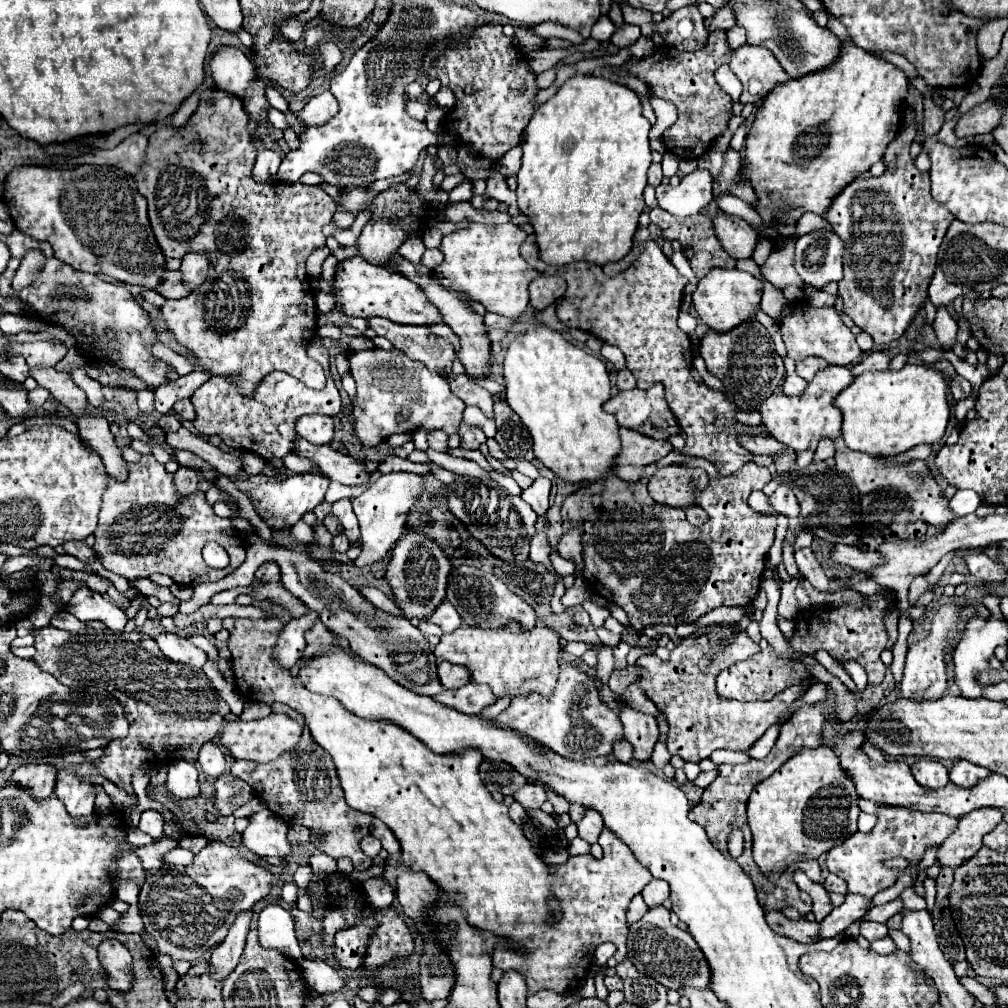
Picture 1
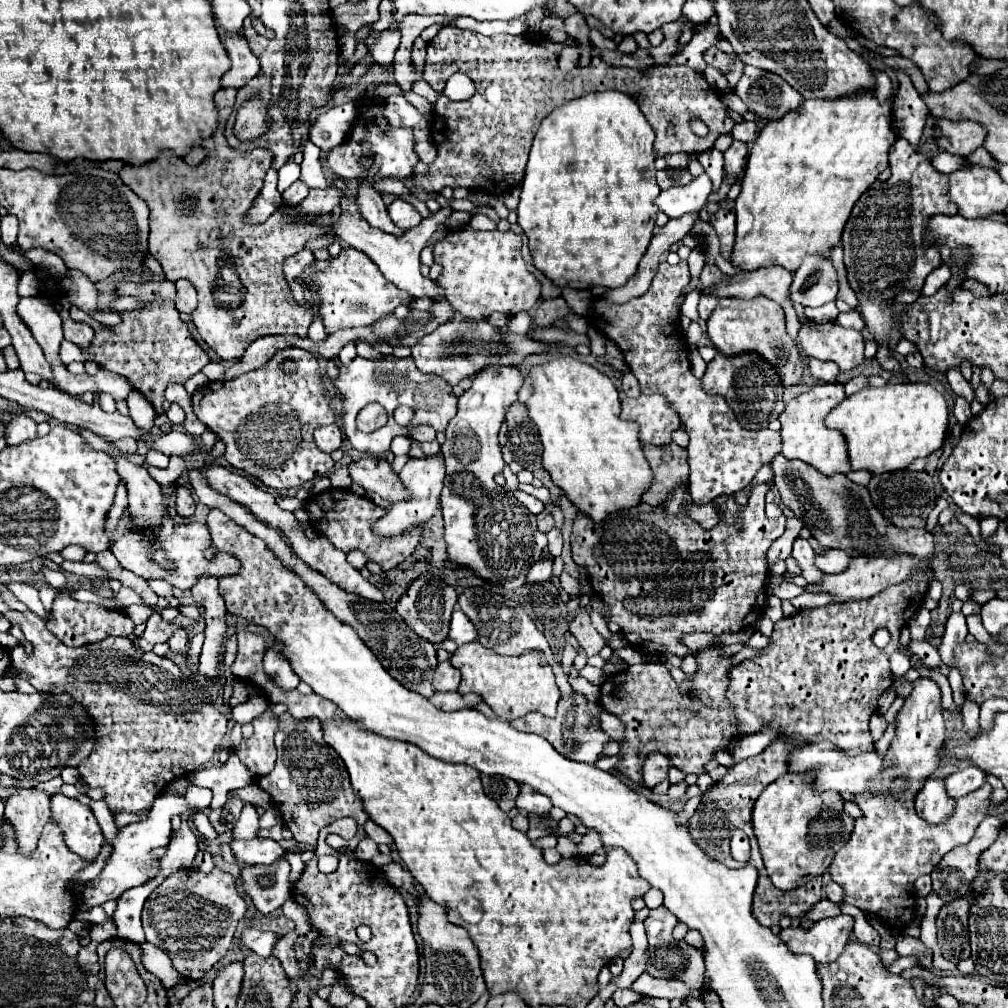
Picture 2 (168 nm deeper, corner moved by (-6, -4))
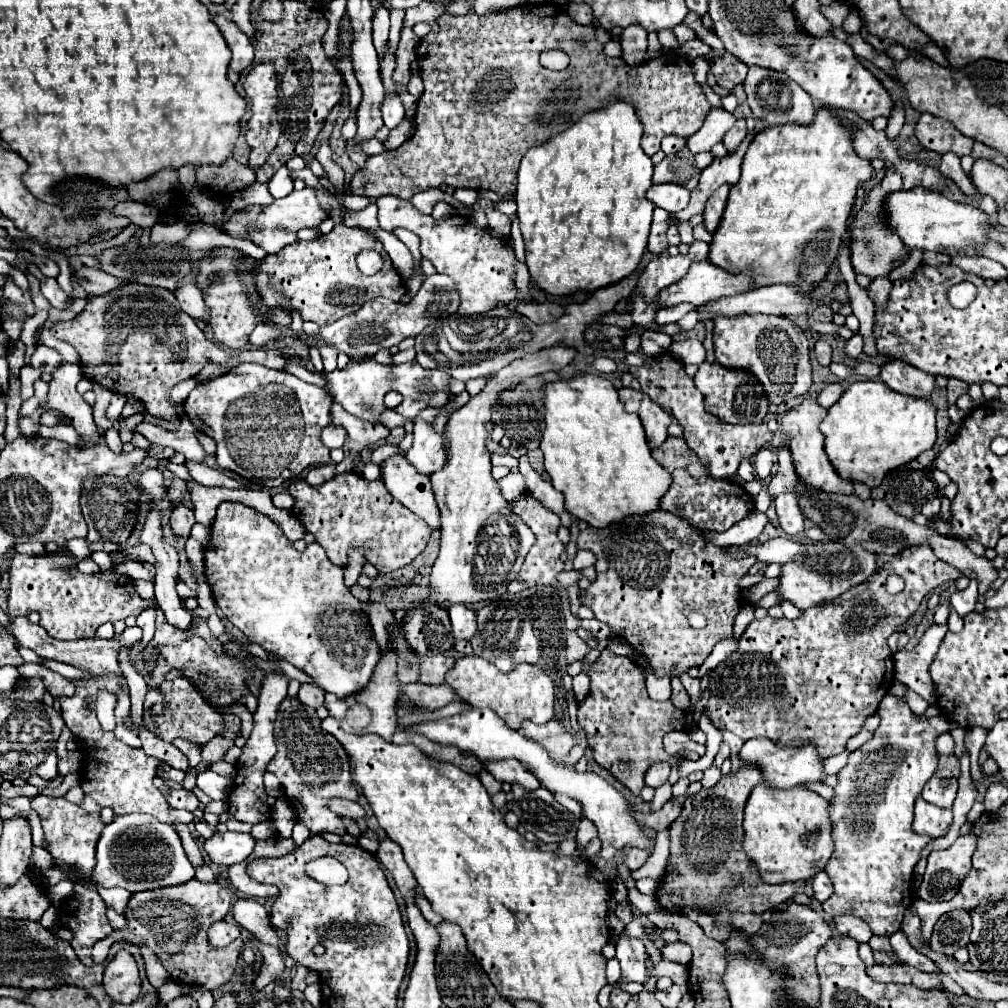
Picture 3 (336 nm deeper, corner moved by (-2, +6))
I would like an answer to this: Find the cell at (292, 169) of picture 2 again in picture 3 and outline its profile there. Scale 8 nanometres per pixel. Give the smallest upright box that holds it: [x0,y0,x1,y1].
[268,165,294,198]

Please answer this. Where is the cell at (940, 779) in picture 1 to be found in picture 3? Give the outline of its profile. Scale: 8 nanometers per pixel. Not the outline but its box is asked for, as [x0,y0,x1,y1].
[912,798,952,838]

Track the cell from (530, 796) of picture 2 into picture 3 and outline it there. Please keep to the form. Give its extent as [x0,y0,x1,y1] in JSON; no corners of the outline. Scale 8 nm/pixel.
[484,760,540,790]

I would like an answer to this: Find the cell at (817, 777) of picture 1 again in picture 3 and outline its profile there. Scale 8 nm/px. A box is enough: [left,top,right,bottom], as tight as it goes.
[744,782,834,884]

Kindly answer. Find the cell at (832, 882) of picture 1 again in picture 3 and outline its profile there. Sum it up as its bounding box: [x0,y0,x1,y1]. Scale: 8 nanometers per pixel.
[812,872,832,902]

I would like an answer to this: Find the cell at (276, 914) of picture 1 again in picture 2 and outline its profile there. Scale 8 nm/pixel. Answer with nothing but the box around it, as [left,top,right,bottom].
[242,928,280,956]

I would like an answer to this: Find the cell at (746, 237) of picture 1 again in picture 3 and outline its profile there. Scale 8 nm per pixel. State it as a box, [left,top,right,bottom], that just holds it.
[704,186,730,232]

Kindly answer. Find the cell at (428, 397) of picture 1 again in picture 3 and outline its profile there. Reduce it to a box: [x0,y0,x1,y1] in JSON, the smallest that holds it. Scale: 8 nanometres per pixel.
[324,358,452,422]

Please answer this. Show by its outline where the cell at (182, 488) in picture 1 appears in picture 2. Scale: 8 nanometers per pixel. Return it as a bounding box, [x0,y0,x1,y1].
[176,486,196,518]

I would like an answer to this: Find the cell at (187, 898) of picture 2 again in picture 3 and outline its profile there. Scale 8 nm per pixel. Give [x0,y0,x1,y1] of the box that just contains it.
[92,880,242,990]

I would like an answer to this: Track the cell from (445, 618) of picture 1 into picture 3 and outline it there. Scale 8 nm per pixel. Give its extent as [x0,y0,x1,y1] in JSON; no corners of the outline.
[448,604,476,640]

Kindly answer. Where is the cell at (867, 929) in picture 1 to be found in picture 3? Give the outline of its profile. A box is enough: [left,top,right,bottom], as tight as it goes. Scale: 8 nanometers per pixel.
[834,914,872,942]

